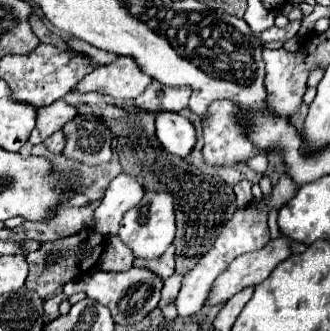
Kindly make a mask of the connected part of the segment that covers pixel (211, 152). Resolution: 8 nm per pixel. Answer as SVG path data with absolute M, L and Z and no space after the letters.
M228 100L212 102L208 116L202 118L204 148L202 156L208 166L244 164L256 154L270 154L270 150L256 150L244 134L244 126L236 122L236 106Z

